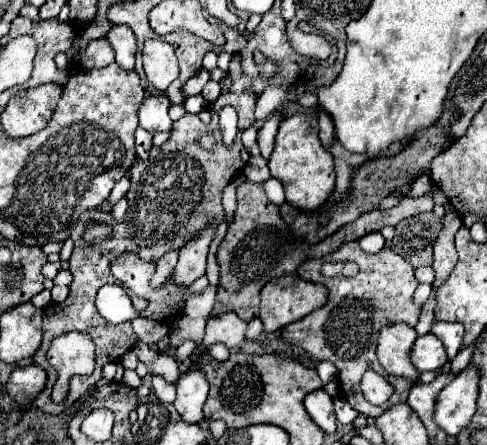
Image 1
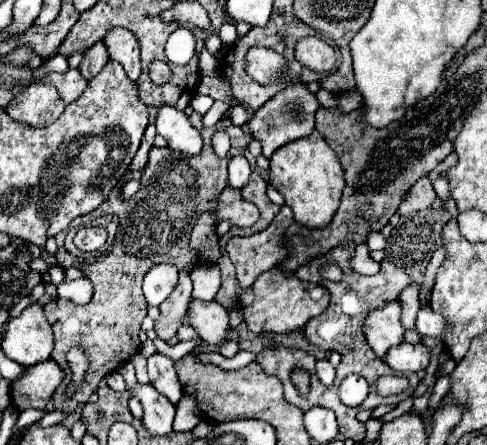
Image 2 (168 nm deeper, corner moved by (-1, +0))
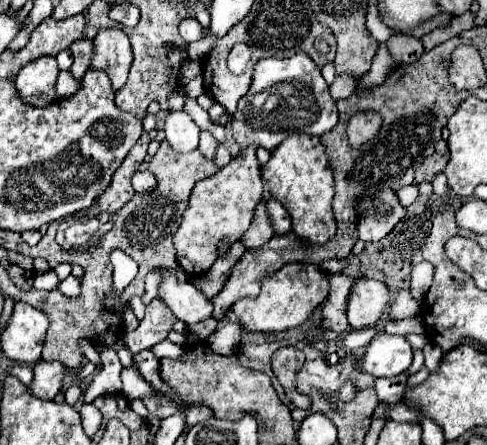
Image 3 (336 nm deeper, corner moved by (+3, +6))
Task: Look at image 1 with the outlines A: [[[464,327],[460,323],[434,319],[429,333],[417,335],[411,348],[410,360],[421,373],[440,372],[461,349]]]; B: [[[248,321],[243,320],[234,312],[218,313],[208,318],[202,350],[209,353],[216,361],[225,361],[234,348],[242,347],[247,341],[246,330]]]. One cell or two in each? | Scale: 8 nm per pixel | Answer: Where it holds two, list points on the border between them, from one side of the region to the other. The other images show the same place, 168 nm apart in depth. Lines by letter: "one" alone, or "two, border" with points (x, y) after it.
A: two, border (429, 333), (433, 333), (443, 343), (443, 348), (449, 360)
B: two, border (205, 350), (210, 345), (219, 342), (223, 343), (230, 351)

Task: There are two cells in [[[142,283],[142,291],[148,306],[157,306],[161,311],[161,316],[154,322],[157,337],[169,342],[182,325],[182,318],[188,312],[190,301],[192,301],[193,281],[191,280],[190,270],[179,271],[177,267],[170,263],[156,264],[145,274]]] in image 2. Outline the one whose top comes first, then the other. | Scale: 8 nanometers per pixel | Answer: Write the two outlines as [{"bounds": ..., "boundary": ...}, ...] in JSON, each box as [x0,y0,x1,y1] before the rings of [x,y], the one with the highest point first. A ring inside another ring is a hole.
[{"bounds":[143,264,179,306],"boundary":[[[156,264],[143,278],[143,294],[148,306],[159,306],[177,285],[179,270],[173,264]]]},{"bounds":[154,270,193,342],"boundary":[[[190,270],[179,271],[177,285],[168,298],[159,305],[160,317],[154,322],[157,337],[169,342],[176,335],[178,328],[182,325],[182,318],[188,312],[190,301],[192,301],[193,281]]]}]

